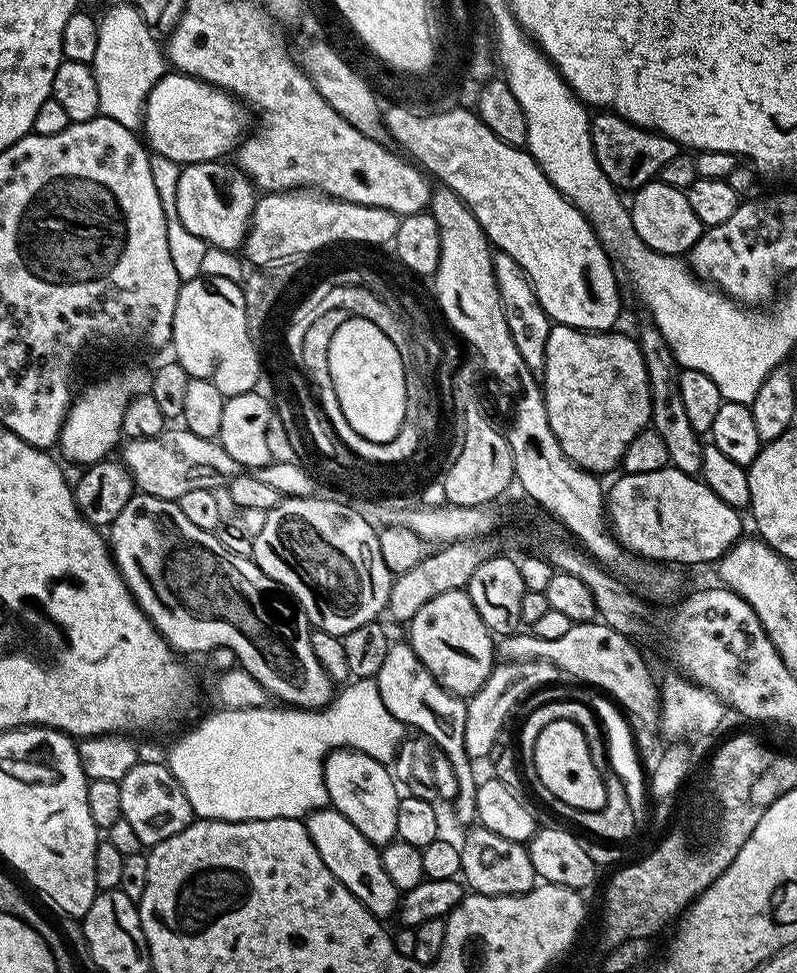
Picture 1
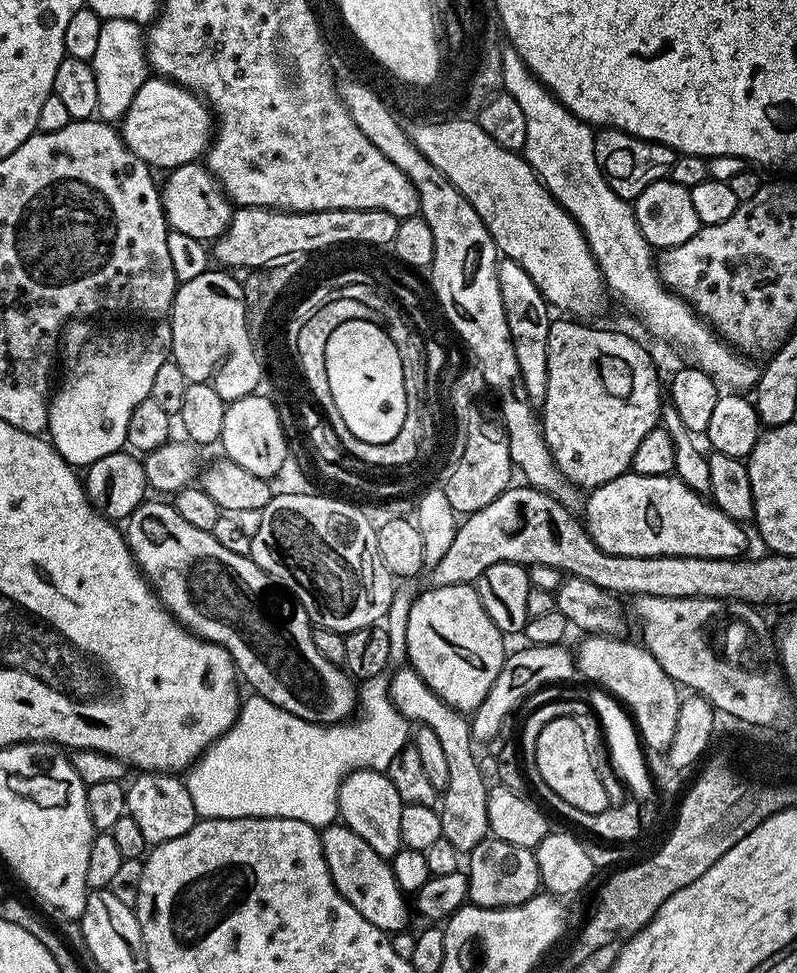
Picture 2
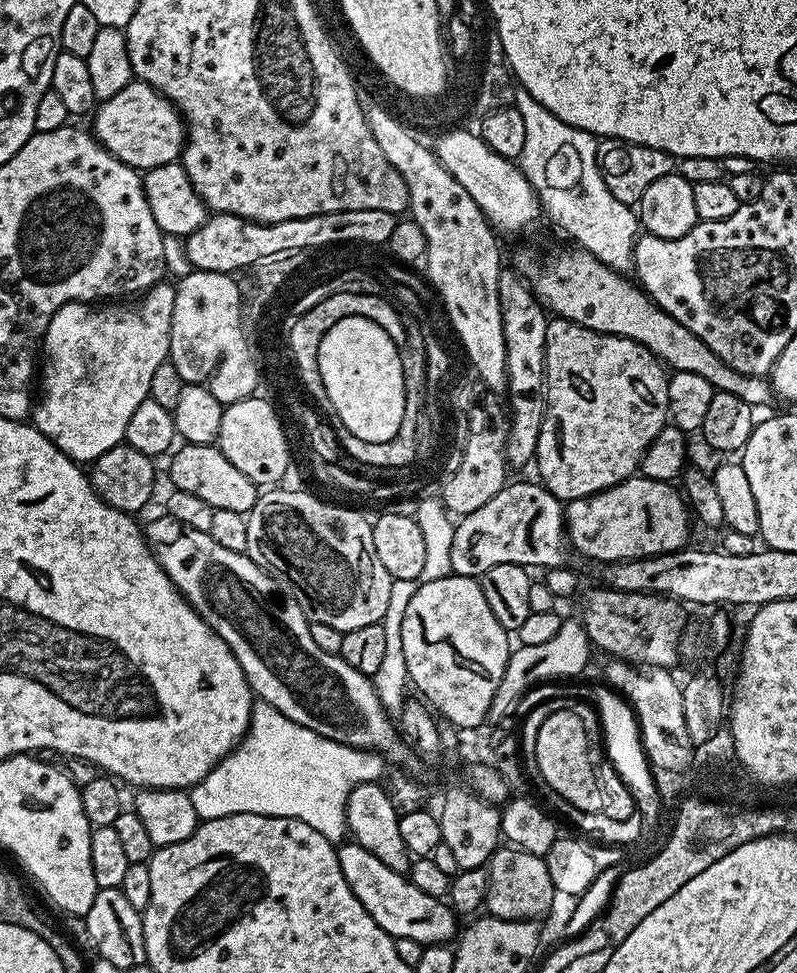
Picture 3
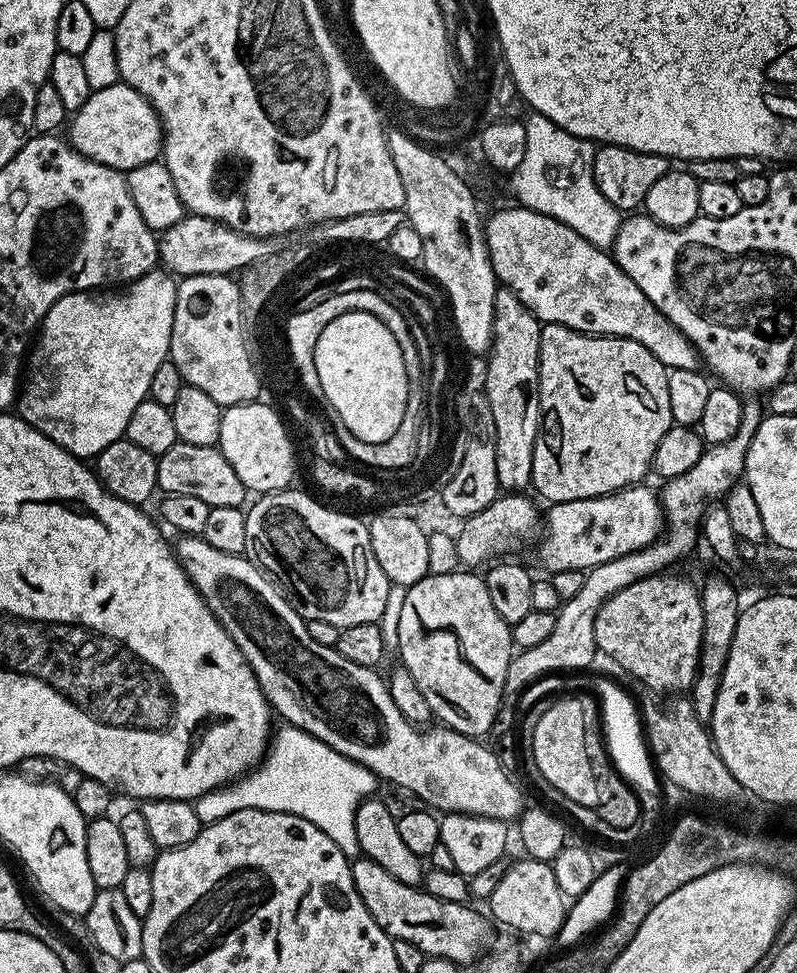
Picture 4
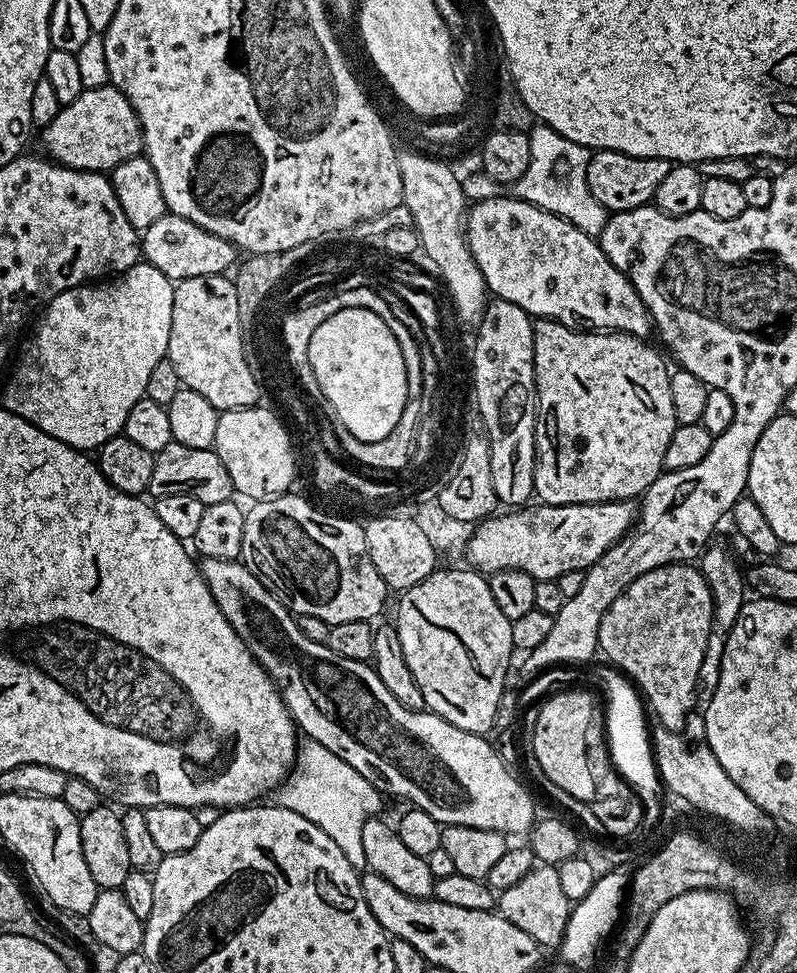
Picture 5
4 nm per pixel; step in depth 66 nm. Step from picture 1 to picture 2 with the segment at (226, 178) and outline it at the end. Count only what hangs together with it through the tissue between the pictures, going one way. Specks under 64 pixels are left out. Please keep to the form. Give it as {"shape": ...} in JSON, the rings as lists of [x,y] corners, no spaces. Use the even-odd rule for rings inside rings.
{"shape":[[[203,163],[183,164],[177,168],[171,169],[168,176],[162,180],[160,188],[160,204],[164,208],[164,217],[168,220],[168,226],[171,231],[190,234],[190,238],[201,242],[214,242],[228,228],[228,223],[232,221],[234,211],[233,205],[224,194],[224,189],[216,183],[215,176],[208,171]]]}

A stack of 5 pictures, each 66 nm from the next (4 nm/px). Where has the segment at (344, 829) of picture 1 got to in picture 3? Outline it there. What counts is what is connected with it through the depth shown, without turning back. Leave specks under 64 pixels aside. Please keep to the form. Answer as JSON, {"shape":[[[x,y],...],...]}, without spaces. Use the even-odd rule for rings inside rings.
{"shape":[[[344,842],[339,845],[336,853],[342,866],[342,874],[358,902],[386,930],[389,936],[395,938],[414,938],[414,942],[423,944],[448,944],[457,935],[457,913],[443,899],[426,894],[414,886],[405,873],[390,870],[390,866],[382,866],[370,850],[355,842]]]}

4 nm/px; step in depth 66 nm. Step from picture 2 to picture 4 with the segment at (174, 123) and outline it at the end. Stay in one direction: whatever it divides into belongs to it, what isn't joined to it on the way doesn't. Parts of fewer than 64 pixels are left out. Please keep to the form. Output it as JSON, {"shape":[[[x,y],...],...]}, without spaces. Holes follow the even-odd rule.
{"shape":[[[118,82],[114,86],[95,89],[88,95],[86,102],[71,117],[66,128],[66,139],[80,156],[126,174],[138,166],[146,166],[161,159],[164,129],[160,127],[160,115],[153,110],[150,102],[129,84]]]}

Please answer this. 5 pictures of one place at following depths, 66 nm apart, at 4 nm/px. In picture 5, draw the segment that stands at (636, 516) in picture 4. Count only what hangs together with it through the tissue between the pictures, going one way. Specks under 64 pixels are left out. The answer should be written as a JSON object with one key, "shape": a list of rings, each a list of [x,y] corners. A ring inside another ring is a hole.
{"shape":[[[626,500],[601,504],[536,502],[505,512],[508,512],[505,516],[493,514],[475,525],[462,548],[469,569],[481,574],[522,570],[535,580],[559,581],[562,574],[584,572],[598,562],[598,558],[617,544],[634,523],[633,505]]]}

